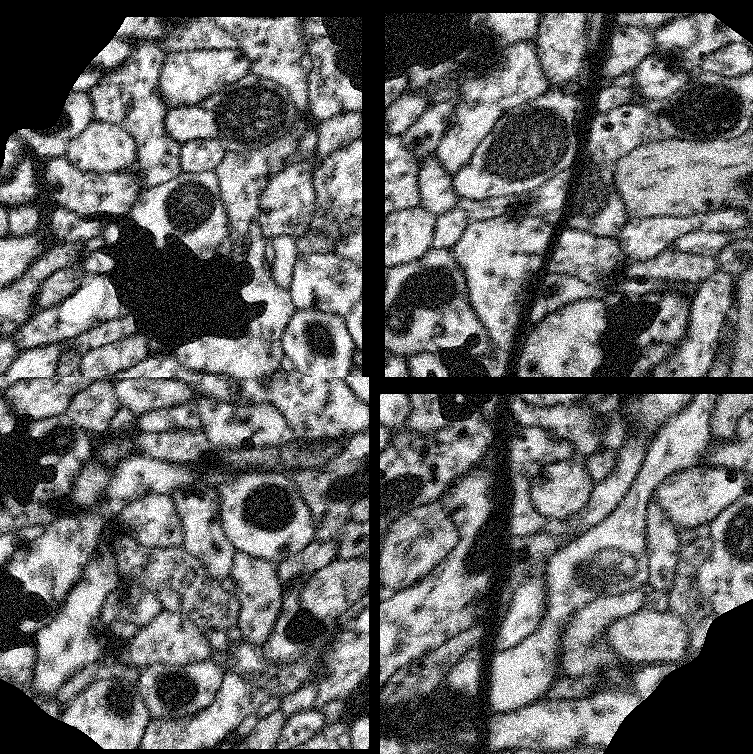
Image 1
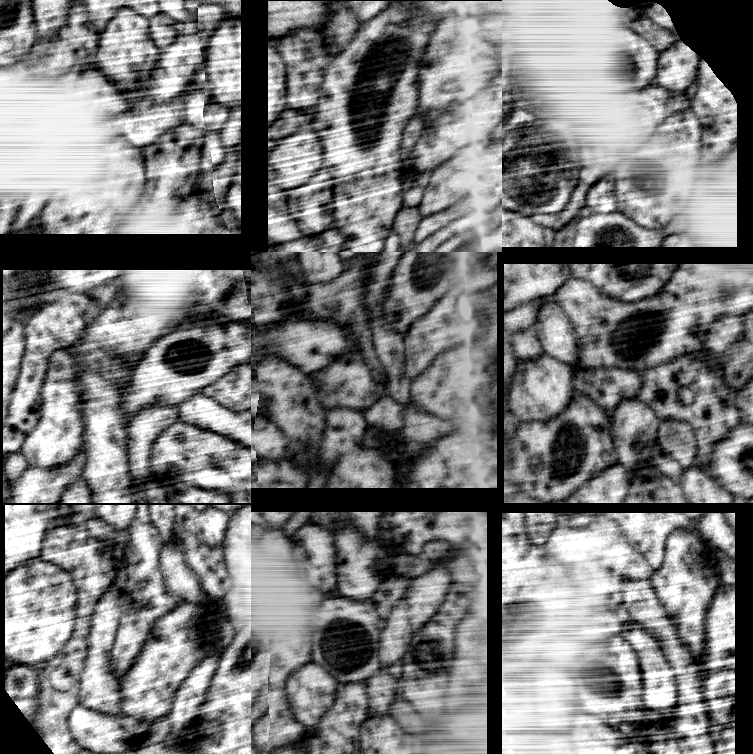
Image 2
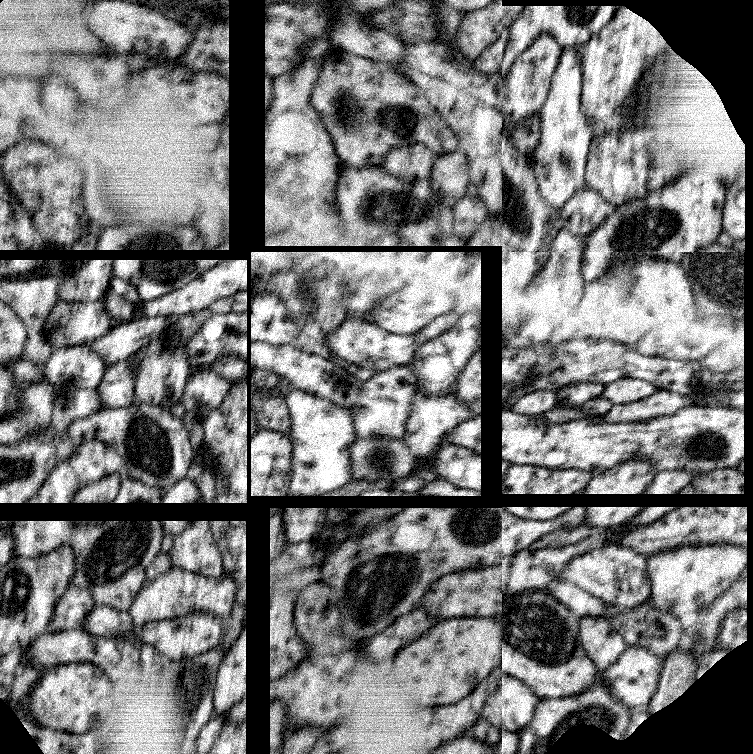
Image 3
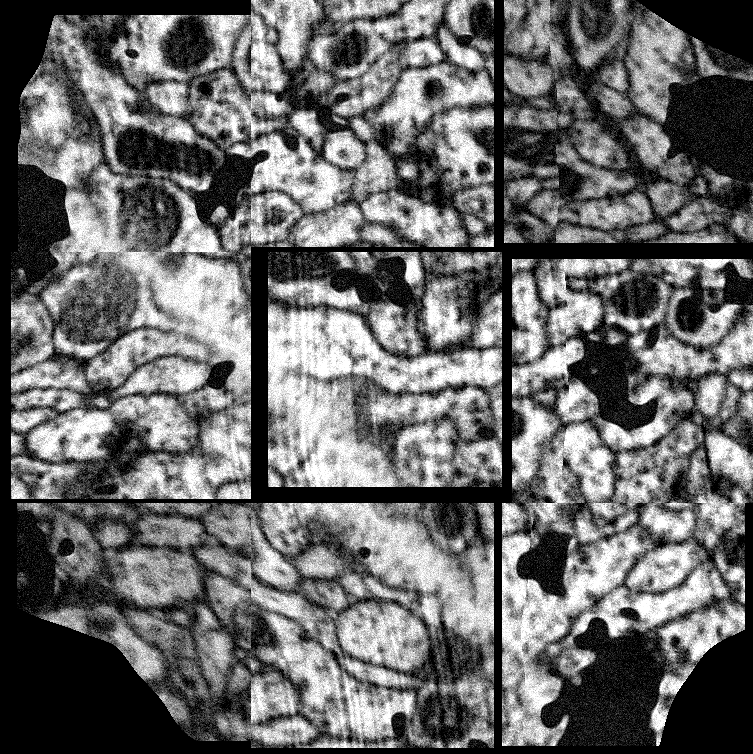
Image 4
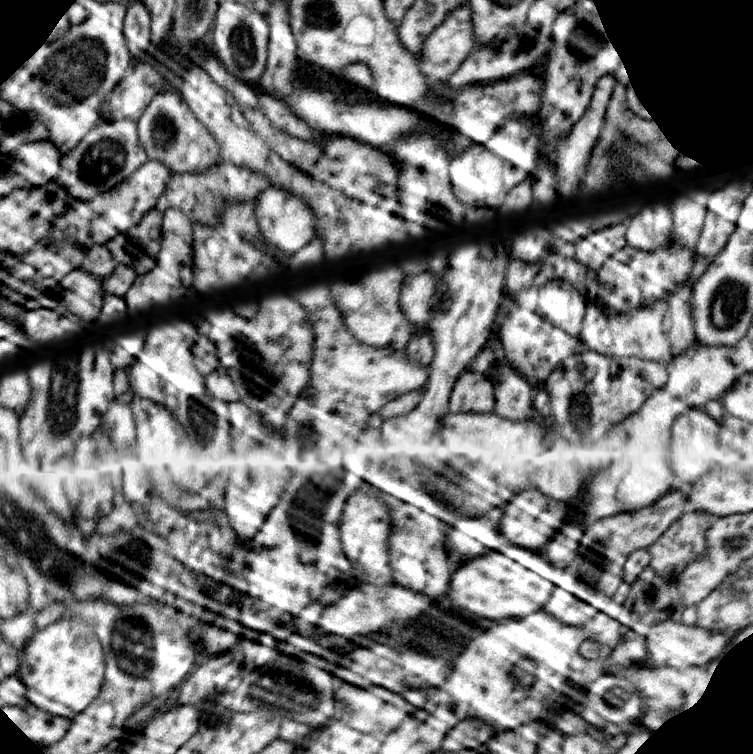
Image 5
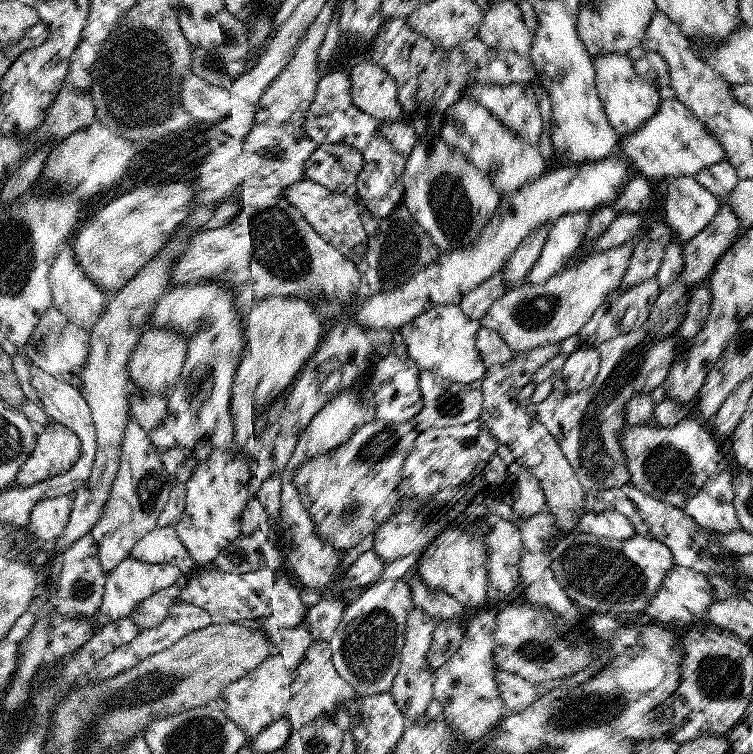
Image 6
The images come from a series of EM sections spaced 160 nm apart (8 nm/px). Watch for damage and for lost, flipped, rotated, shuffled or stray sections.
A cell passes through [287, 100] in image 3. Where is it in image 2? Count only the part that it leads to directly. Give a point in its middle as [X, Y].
[517, 592]

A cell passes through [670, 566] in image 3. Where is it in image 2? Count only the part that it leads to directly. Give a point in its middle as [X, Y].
[302, 51]

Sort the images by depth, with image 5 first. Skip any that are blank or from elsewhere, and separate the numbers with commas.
5, 6, 1, 4, 2, 3

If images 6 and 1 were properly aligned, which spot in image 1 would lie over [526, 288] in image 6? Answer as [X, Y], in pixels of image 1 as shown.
[201, 405]

